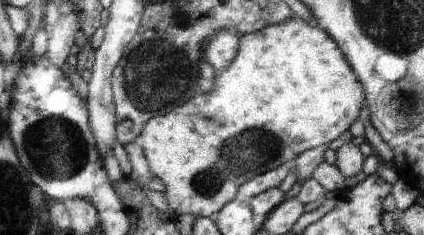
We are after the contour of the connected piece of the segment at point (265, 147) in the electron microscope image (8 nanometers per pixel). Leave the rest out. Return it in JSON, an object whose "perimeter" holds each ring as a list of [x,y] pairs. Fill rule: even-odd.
{"perimeter":[[[294,16],[290,20],[286,20],[286,22],[266,25],[262,30],[243,34],[239,36],[239,40],[238,54],[236,54],[232,66],[228,70],[224,70],[224,72],[217,72],[214,88],[210,92],[195,94],[190,100],[187,100],[184,104],[172,110],[172,112],[152,117],[148,122],[144,123],[142,132],[136,139],[136,142],[144,151],[151,174],[164,183],[164,194],[166,194],[168,205],[176,216],[192,214],[197,217],[213,218],[230,201],[235,199],[237,192],[239,192],[245,182],[256,178],[259,174],[265,173],[268,170],[278,168],[280,164],[288,163],[288,160],[295,160],[305,150],[326,146],[332,140],[336,140],[342,132],[346,132],[350,128],[352,122],[356,122],[358,112],[360,112],[360,108],[364,104],[365,88],[362,86],[361,80],[357,78],[356,72],[350,66],[337,42],[334,42],[334,39],[330,38],[327,32],[322,32],[322,29],[316,24],[306,22],[304,18]]]}

